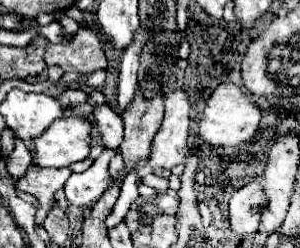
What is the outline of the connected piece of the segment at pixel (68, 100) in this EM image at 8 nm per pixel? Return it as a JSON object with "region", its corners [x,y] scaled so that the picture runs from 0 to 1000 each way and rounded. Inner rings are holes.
{"region":[[[223,359],[210,379],[197,387],[200,419],[207,435],[223,440],[247,419],[280,419],[290,411],[293,383],[270,363]]]}

